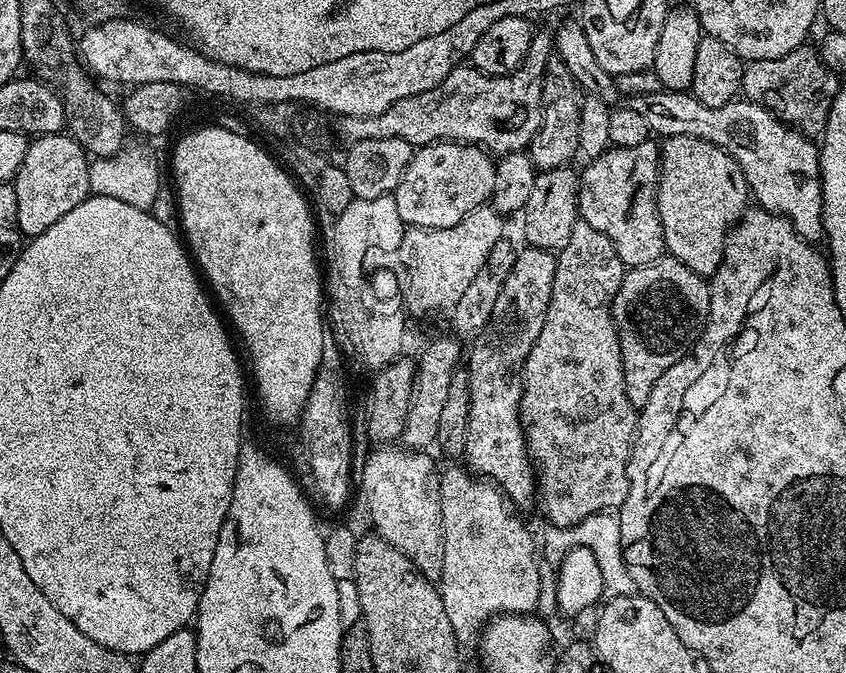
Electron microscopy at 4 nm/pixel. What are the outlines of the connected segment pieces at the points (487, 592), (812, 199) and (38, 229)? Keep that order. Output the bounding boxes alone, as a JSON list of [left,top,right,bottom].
[[438,467,540,642],[626,90,823,242],[14,135,90,238]]

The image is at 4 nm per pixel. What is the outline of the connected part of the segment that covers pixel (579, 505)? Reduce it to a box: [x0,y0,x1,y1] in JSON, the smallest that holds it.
[520,222,638,527]

